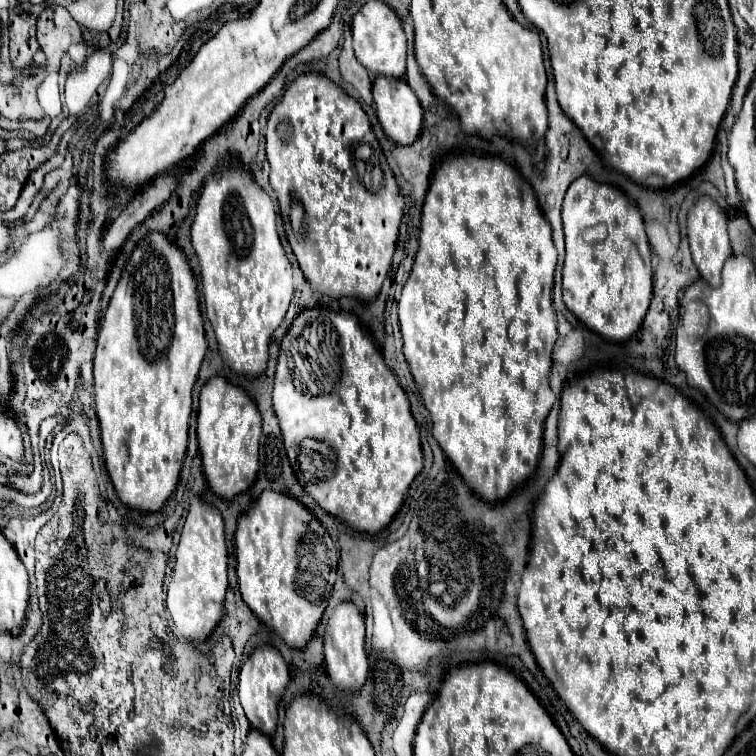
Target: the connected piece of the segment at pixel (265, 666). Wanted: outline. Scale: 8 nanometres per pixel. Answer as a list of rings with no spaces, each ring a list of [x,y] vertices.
[[[262,646],[262,648],[254,650],[252,656],[244,662],[238,678],[240,678],[238,696],[240,696],[240,704],[244,708],[248,722],[252,724],[254,730],[258,730],[266,736],[272,736],[276,732],[276,724],[278,724],[278,702],[280,702],[286,686],[290,684],[288,664],[284,662],[284,658],[280,656],[280,652],[276,648]]]

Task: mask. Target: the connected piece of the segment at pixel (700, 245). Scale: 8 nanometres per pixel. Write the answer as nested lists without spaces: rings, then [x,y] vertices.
[[[702,196],[688,212],[688,242],[692,248],[692,260],[700,272],[700,278],[706,280],[710,286],[718,286],[722,282],[720,280],[722,266],[732,256],[726,224],[728,224],[728,216],[708,196]]]

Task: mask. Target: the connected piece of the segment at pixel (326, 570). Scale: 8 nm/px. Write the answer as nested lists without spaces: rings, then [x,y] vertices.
[[[264,490],[258,502],[252,504],[252,508],[244,516],[240,516],[236,538],[234,538],[236,562],[238,562],[236,574],[238,574],[238,588],[242,600],[258,616],[260,622],[270,626],[290,648],[298,648],[298,650],[306,648],[306,644],[316,632],[328,596],[332,592],[332,584],[336,580],[336,564],[338,564],[338,550],[336,556],[326,556],[328,542],[322,538],[318,538],[318,542],[316,538],[310,538],[310,520],[316,518],[300,502],[294,502],[294,498],[286,498],[286,494],[278,494],[274,490]]]

